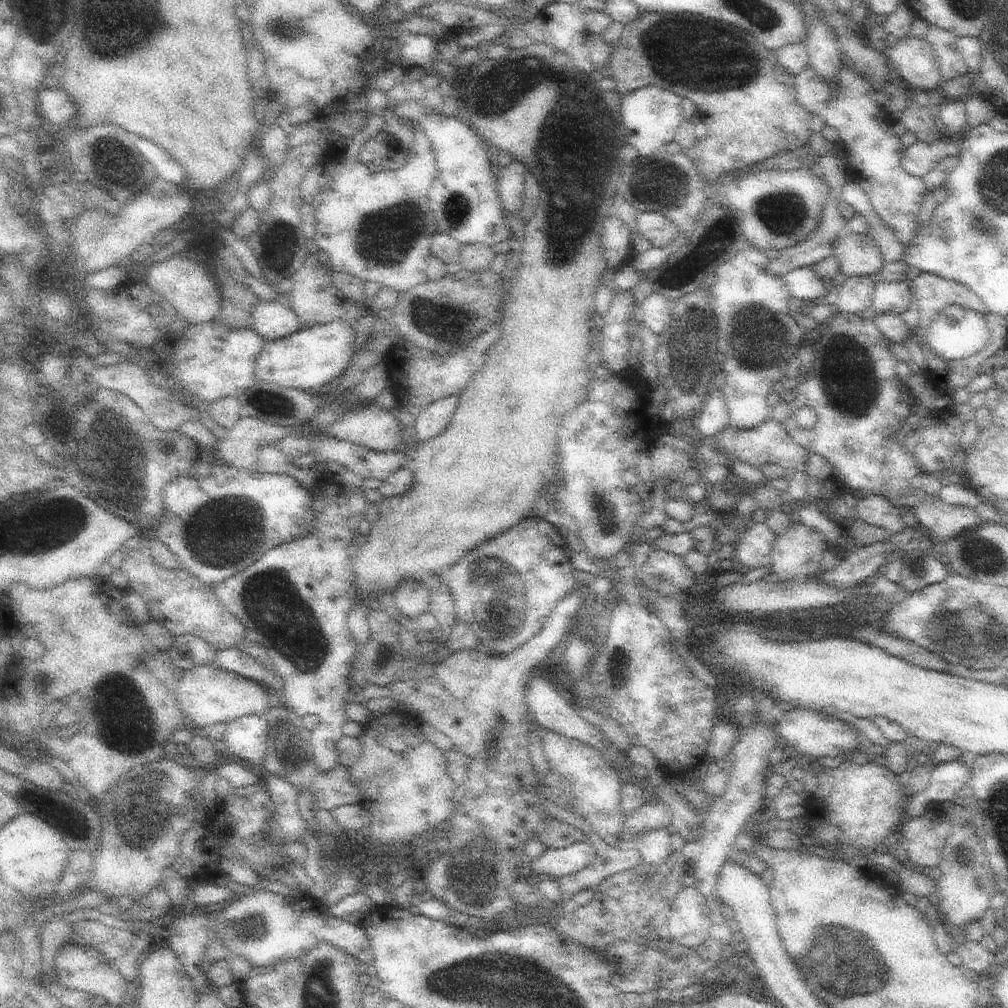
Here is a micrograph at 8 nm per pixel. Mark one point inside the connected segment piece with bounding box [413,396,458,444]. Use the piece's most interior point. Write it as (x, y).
(434, 420)

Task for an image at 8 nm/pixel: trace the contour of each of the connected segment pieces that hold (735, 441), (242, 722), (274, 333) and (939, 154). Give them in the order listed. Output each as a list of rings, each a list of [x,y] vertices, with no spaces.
[[[770,418],[766,422],[762,422],[760,426],[754,426],[750,430],[740,430],[736,426],[728,426],[724,428],[724,432],[711,436],[712,442],[720,442],[722,444],[722,452],[728,456],[728,466],[734,465],[736,460],[744,460],[754,468],[762,468],[764,464],[778,464],[783,466],[786,471],[806,472],[806,464],[811,453],[803,446],[800,446],[790,433],[786,430],[785,426],[778,424],[776,420]]]
[[[244,715],[227,724],[228,751],[250,764],[263,764],[269,736],[268,721],[262,715]]]
[[[259,300],[253,309],[251,327],[262,340],[280,340],[292,336],[302,328],[296,312],[283,300]]]
[[[916,142],[905,148],[901,163],[902,168],[910,175],[922,177],[932,172],[944,158],[956,154],[956,143],[935,142],[926,144]]]

